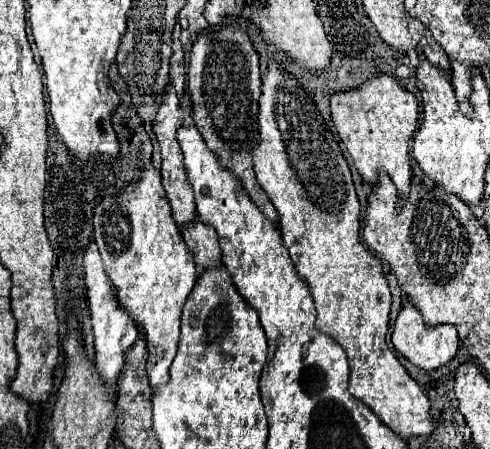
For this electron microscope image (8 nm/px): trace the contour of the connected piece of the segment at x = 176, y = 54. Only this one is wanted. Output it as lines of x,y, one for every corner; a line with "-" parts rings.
180,24
174,26
174,42
172,42
172,58
170,58
170,80
172,86
176,88
176,94
184,94
184,78
186,78
186,68
184,68
184,46
180,42

